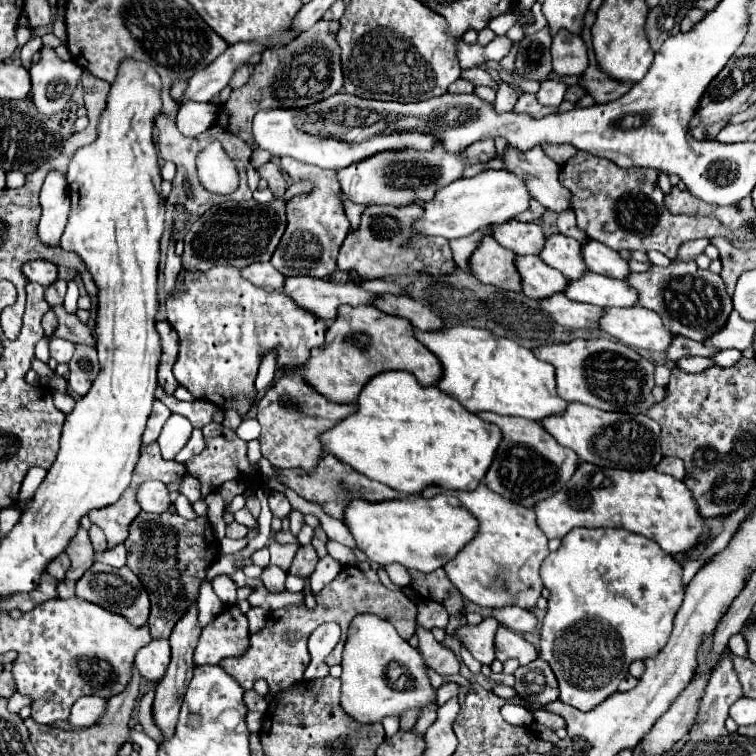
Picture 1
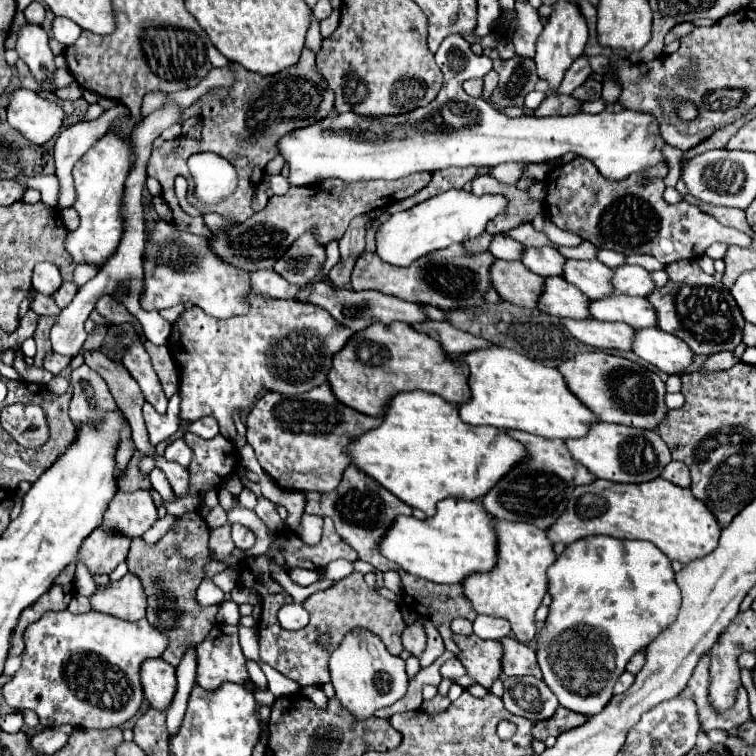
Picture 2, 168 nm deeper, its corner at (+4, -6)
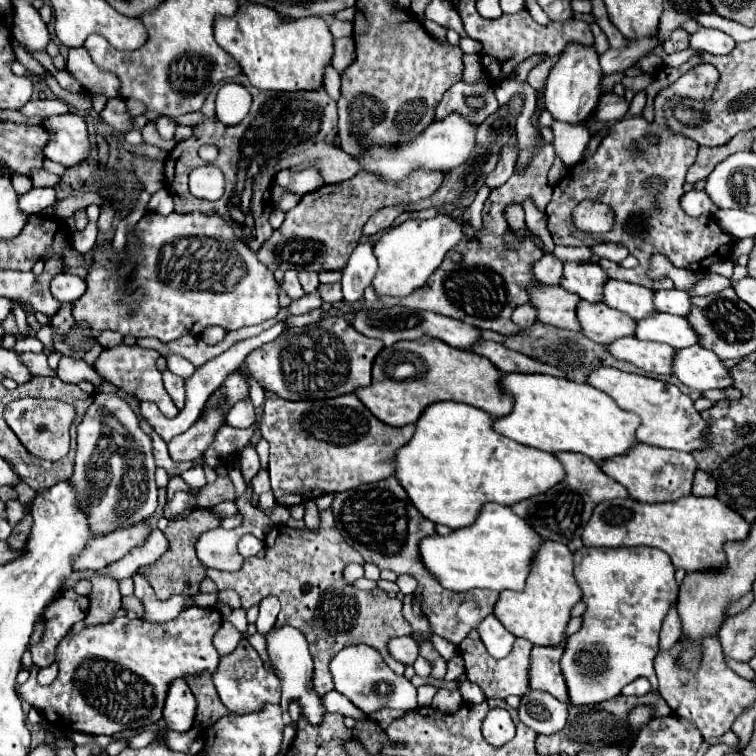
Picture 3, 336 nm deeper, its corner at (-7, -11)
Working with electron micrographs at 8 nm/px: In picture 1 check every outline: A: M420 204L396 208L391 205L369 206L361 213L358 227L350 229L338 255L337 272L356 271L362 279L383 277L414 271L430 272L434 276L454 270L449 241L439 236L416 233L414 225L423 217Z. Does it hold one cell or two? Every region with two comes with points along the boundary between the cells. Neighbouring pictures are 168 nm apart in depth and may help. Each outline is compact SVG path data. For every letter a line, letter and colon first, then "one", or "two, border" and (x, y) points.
A: one

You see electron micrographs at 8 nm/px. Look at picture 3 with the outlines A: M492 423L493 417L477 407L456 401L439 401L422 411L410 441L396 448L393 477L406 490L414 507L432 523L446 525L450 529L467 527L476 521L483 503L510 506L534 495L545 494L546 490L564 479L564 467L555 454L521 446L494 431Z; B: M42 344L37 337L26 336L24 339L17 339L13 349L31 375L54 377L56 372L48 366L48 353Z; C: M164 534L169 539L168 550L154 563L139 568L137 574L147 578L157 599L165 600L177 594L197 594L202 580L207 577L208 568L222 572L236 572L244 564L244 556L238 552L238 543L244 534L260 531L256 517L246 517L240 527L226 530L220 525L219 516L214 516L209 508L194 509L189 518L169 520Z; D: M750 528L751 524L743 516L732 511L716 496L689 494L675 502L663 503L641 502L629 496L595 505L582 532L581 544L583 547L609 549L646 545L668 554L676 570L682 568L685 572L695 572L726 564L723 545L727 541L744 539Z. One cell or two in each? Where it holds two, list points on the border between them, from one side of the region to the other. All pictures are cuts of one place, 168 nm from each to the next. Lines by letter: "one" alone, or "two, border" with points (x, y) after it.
A: one
B: two, border (17, 352), (31, 351), (45, 353)
C: two, border (220, 526), (207, 530), (195, 542), (197, 558), (207, 568)
D: one

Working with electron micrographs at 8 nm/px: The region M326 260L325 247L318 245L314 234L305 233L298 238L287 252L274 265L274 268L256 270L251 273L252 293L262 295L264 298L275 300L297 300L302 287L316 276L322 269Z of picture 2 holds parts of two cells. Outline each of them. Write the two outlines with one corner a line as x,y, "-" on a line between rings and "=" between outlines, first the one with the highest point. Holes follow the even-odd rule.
305,233
275,263
274,269
289,283
306,287
322,269
325,260
325,247
318,245
314,234
=
274,268
256,270
250,276
252,293
275,300
297,300
301,286
289,283

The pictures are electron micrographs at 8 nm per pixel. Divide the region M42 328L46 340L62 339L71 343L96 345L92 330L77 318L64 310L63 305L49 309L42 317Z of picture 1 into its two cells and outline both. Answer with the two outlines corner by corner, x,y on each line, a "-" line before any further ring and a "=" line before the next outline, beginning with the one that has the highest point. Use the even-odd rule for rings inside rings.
59,305
52,310
58,318
58,328
52,332
52,336
46,337
46,340
62,339
71,343
96,345
92,330
86,324
82,324
76,314
66,312
63,305
=
49,309
42,317
42,328
45,332
45,337
52,336
52,332
58,328
58,318
52,309

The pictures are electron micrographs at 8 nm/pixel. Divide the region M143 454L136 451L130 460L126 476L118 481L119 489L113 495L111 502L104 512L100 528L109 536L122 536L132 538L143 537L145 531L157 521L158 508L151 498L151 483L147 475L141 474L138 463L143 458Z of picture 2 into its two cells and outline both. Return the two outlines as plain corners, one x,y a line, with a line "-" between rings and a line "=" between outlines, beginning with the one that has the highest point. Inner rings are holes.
136,451
130,460
126,476
118,481
119,489
123,492
131,493
136,490
152,490
149,477
141,474
138,463
143,458
143,454
=
118,489
104,512
100,528
109,536
143,537
145,531
157,521
158,508
150,490
131,493

